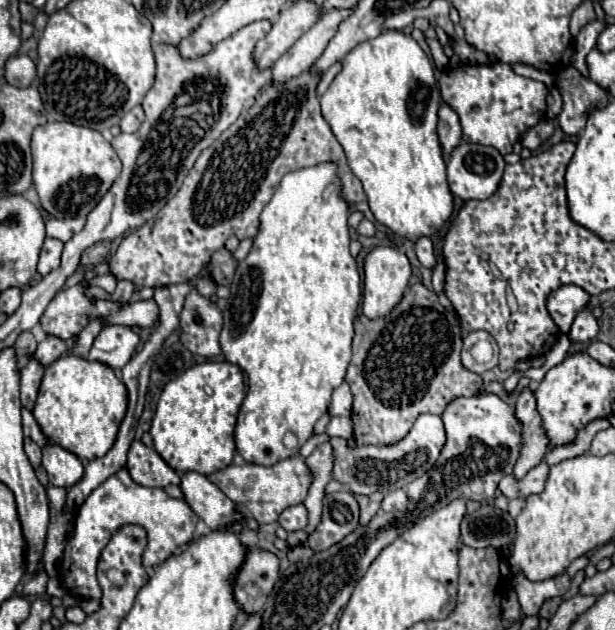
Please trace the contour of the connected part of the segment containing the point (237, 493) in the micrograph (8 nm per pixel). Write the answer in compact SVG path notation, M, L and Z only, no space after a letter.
M298 455L288 457L284 461L278 461L272 467L262 467L262 465L230 465L226 469L220 469L208 477L228 499L234 503L242 505L258 523L274 523L278 515L292 507L298 505L306 499L306 493L314 481L314 473L306 465L306 461Z

